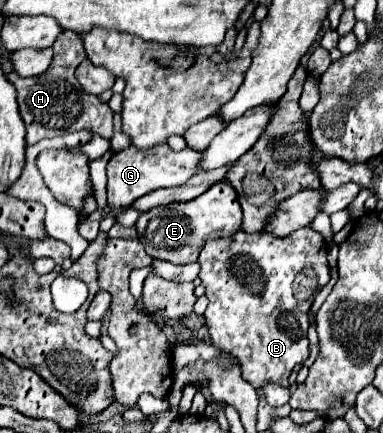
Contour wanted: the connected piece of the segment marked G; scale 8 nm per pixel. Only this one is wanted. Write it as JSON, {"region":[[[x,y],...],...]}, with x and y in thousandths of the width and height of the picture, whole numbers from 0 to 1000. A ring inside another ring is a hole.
{"region":[[[431,330],[389,339],[379,349],[342,335],[326,349],[295,353],[290,381],[279,381],[279,473],[295,483],[342,478],[342,469],[352,460],[373,455],[389,441],[478,427],[488,413],[499,413],[514,400],[509,381],[520,376],[520,363],[525,363],[525,349],[499,349],[499,344],[452,349]],[[384,363],[389,363],[389,372],[384,372]]]}

